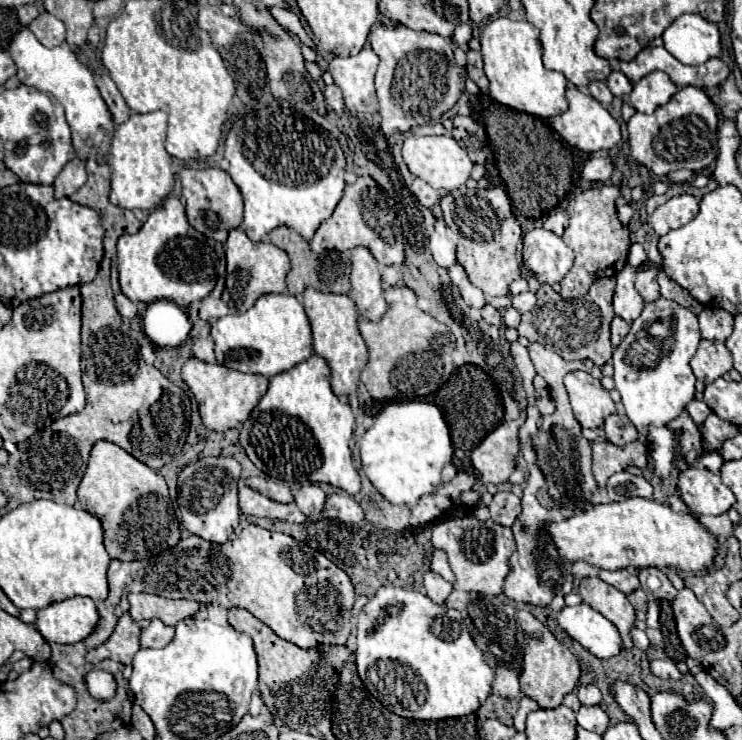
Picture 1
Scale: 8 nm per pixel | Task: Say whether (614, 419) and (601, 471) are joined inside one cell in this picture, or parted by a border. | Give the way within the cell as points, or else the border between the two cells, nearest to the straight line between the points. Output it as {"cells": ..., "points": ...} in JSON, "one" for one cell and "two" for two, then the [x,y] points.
{"cells":"two","points":[[604,437],[609,442],[612,442],[617,446],[626,446],[627,444],[631,444],[631,442],[643,439]]}

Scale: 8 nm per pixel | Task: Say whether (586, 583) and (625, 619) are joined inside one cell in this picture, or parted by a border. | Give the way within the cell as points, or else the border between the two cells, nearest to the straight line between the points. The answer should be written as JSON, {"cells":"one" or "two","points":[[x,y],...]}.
{"cells":"one","points":[[626,618]]}

